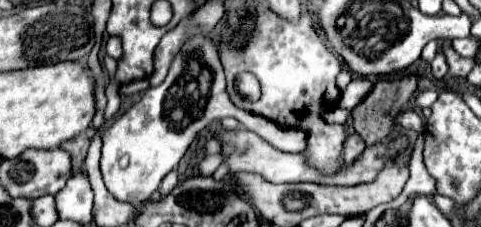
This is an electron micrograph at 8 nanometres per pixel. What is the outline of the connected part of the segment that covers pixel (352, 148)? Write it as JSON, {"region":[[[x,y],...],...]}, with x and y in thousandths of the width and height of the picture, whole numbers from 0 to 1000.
{"region":[[[732,590],[732,599],[719,617],[719,634],[715,634],[715,705],[719,705],[719,722],[736,714],[736,705],[757,670],[757,652],[761,652],[757,617],[753,617],[744,590]]]}

